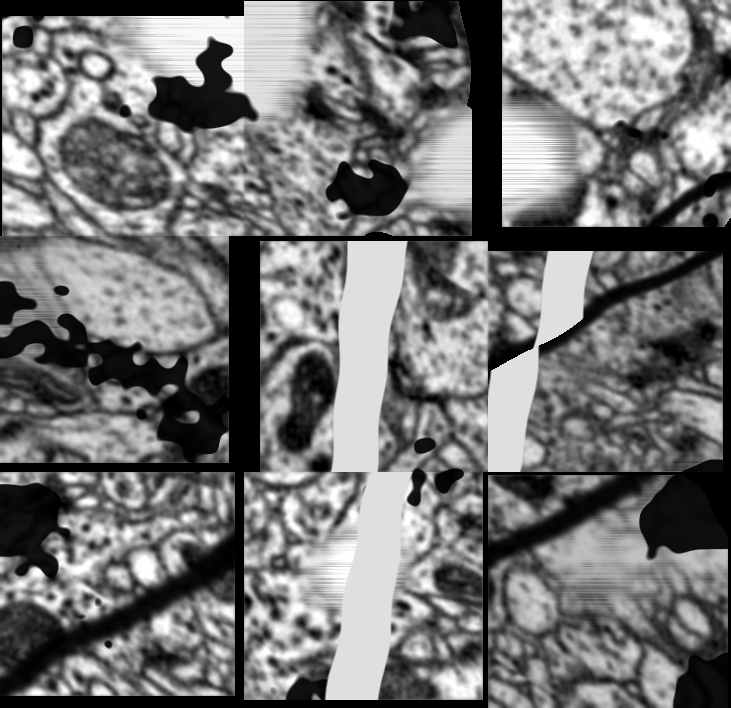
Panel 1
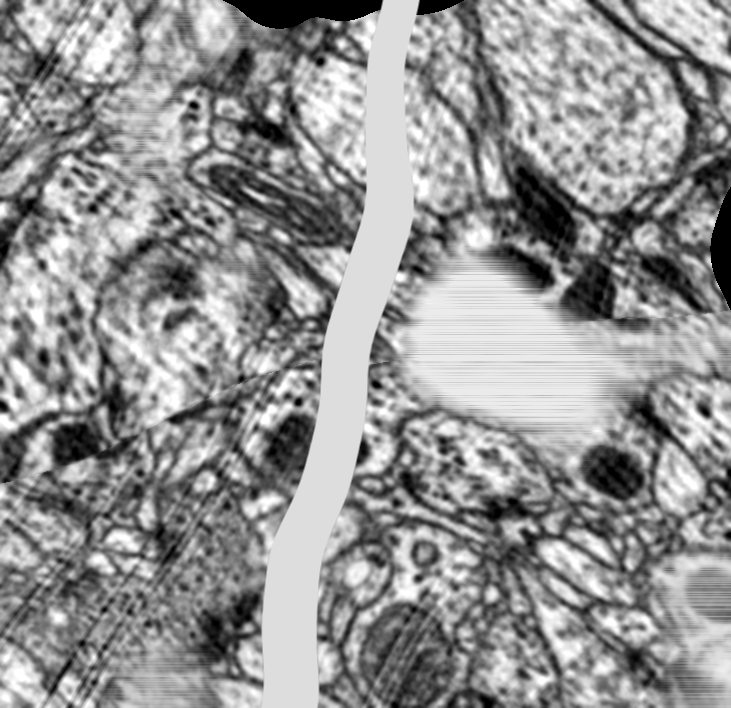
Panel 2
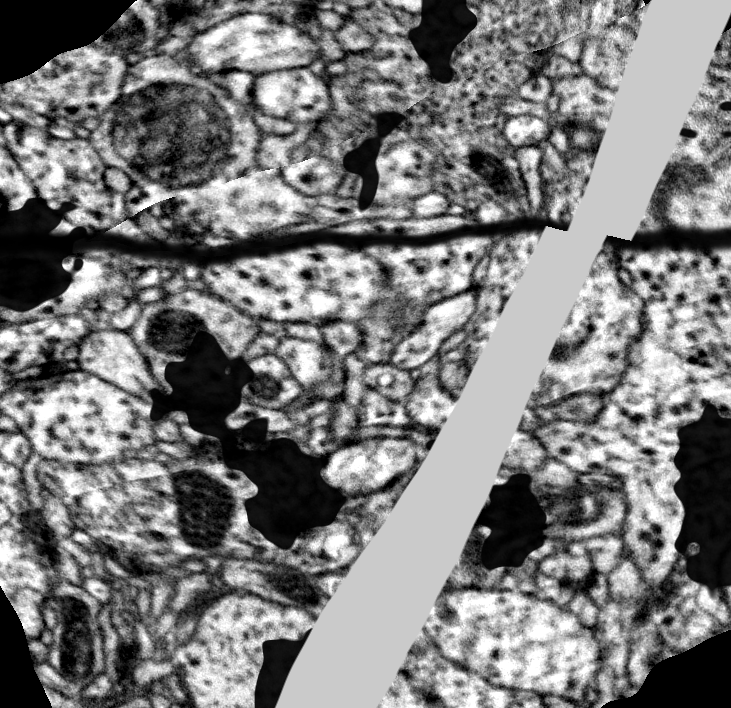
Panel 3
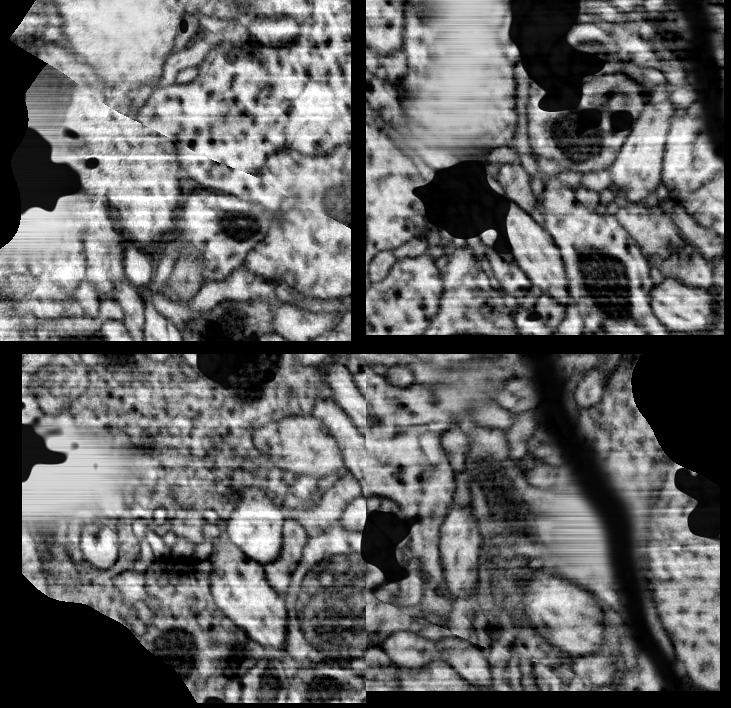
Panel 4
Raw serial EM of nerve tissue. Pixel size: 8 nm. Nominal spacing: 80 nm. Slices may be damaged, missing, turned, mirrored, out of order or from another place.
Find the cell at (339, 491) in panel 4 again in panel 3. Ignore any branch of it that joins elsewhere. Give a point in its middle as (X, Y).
(273, 153)

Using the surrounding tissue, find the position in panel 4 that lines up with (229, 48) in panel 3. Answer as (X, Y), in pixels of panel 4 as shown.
(251, 604)

